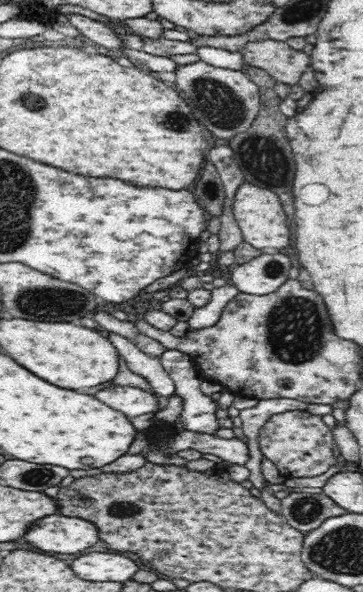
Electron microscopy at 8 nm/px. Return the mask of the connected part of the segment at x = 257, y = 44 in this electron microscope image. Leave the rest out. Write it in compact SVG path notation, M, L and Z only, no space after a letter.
M271 39L248 42L238 51L244 67L260 68L277 82L296 85L311 64L303 51L292 49L289 44Z

